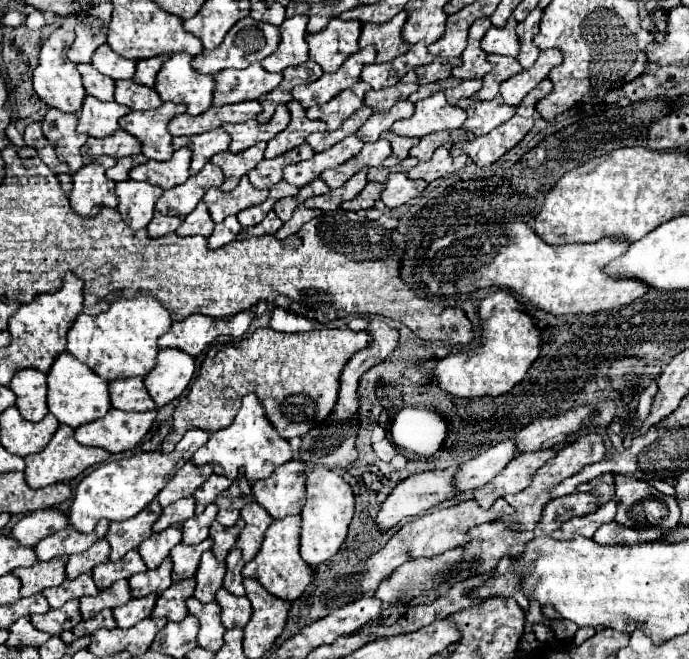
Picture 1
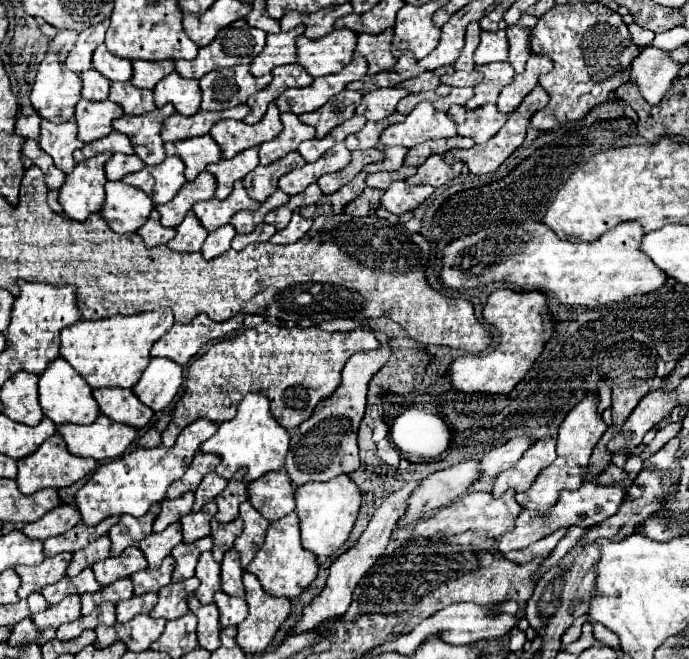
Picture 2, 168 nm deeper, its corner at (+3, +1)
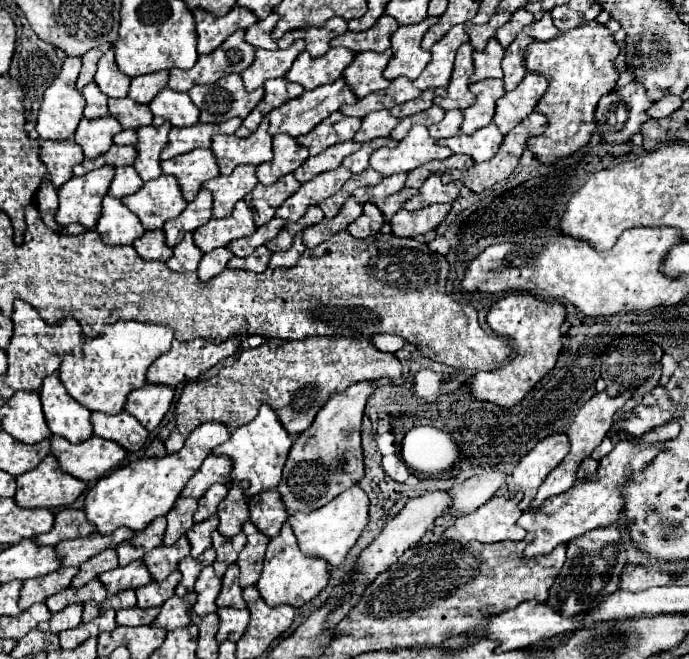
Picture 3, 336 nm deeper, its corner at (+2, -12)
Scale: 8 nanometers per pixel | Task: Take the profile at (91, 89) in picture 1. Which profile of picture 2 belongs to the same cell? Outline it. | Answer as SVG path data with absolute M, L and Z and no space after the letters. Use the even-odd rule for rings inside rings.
M85 70L79 74L79 78L83 82L83 98L97 100L97 102L109 98L111 82L103 78L103 74L99 74L97 70Z

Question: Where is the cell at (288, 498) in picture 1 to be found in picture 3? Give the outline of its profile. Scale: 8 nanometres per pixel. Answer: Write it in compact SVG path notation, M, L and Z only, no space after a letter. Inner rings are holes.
M262 491L248 501L250 521L266 535L276 537L280 533L282 523L288 519L286 507L278 495L278 491Z

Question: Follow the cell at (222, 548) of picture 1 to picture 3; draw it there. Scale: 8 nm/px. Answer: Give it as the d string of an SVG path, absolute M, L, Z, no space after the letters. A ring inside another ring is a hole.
M212 531L212 547L218 553L212 567L218 577L224 577L224 571L228 569L228 565L236 563L238 553L242 551L244 545L246 545L246 535L242 535L242 533L238 533L234 537L224 537L218 531Z

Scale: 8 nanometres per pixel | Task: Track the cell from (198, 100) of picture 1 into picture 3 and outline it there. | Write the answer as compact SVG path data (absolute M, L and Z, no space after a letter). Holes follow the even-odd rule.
M168 87L150 101L150 109L154 113L154 127L158 127L162 121L170 121L174 127L188 127L198 123L198 109L190 97Z

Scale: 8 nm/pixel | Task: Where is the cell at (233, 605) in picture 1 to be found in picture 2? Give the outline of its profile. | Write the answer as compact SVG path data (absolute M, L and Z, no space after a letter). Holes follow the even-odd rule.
M217 592L215 594L215 604L219 608L219 622L223 628L227 626L239 626L245 618L247 618L247 602L245 598L235 598L235 596L229 596L225 592Z

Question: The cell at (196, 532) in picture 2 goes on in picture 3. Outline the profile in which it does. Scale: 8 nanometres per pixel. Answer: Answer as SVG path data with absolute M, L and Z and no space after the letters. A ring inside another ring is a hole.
M212 515L210 519L202 521L202 523L194 523L192 529L186 533L190 545L192 545L192 557L200 557L206 549L212 547L210 541L210 533L218 527L218 515Z

